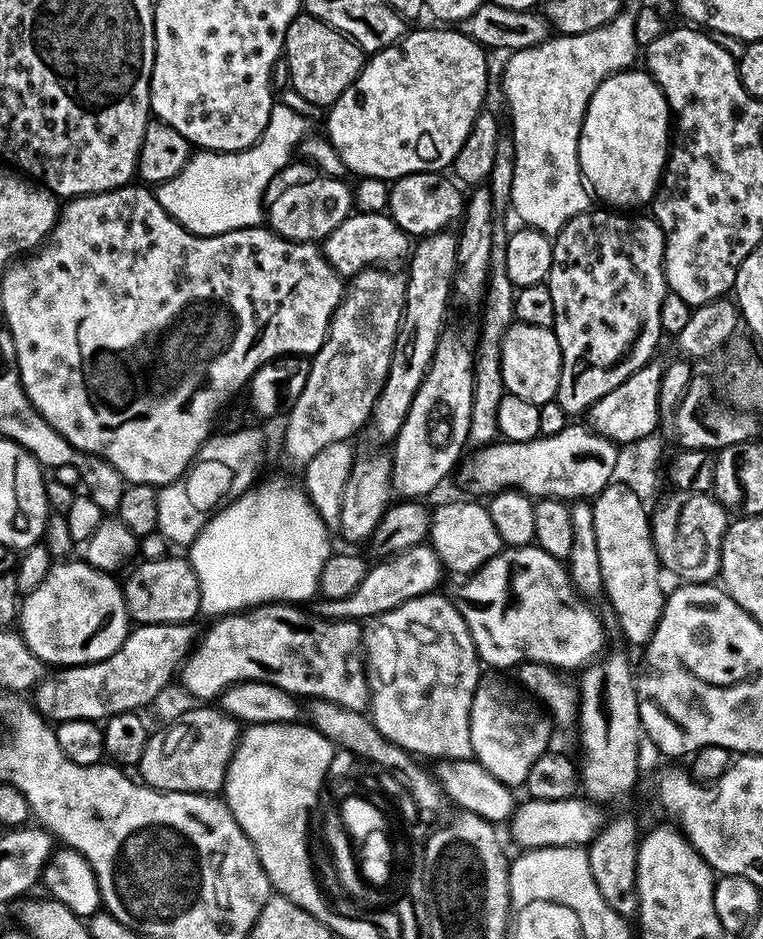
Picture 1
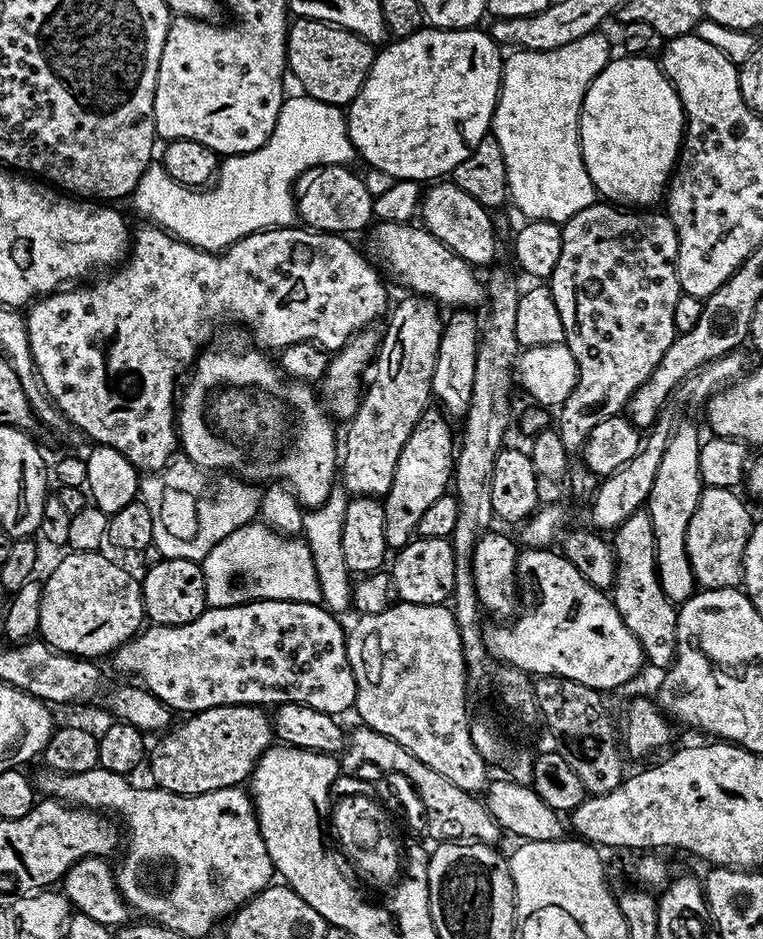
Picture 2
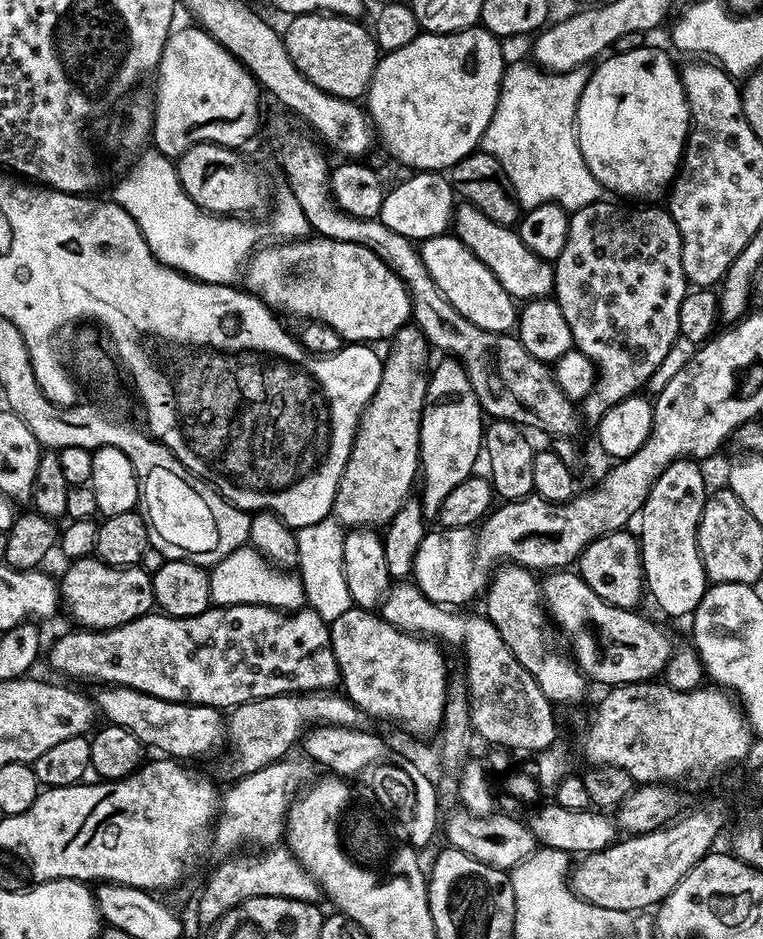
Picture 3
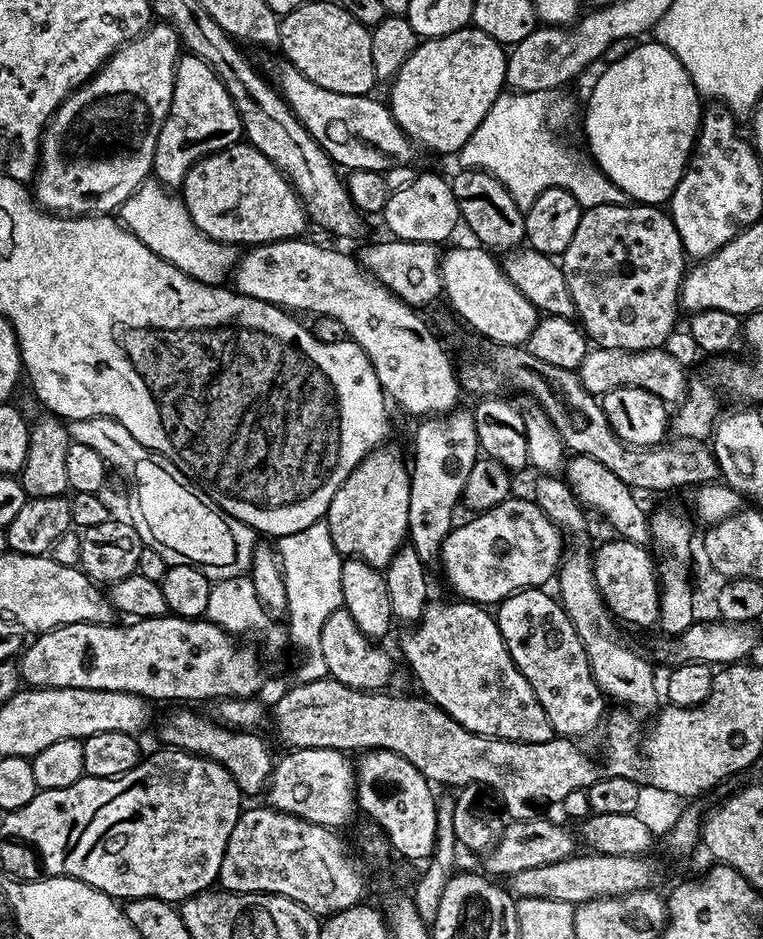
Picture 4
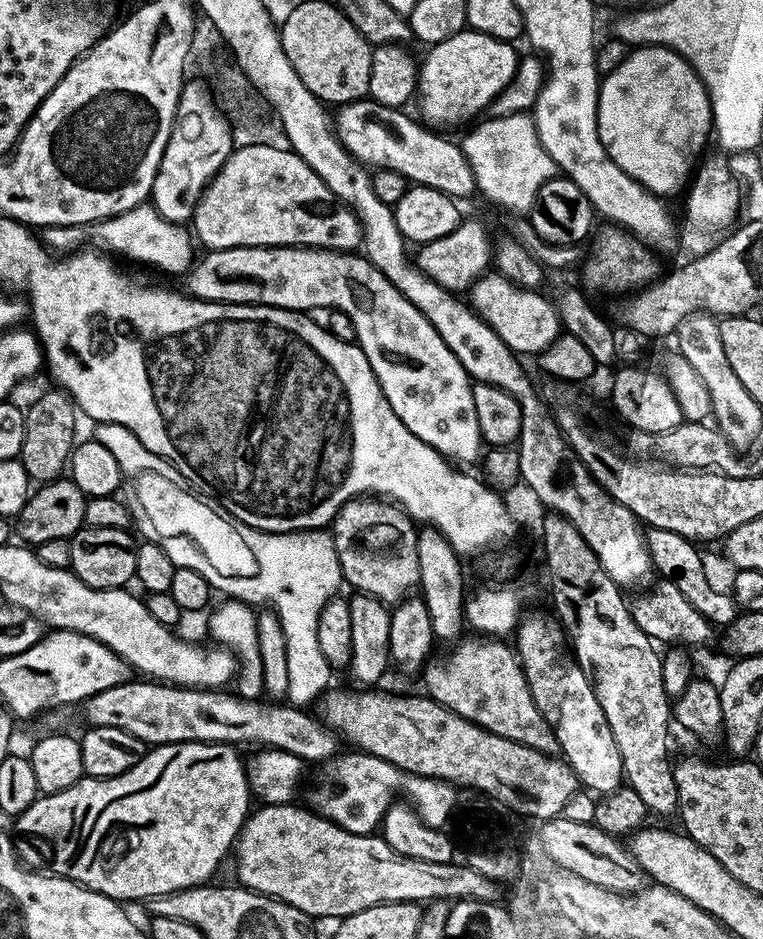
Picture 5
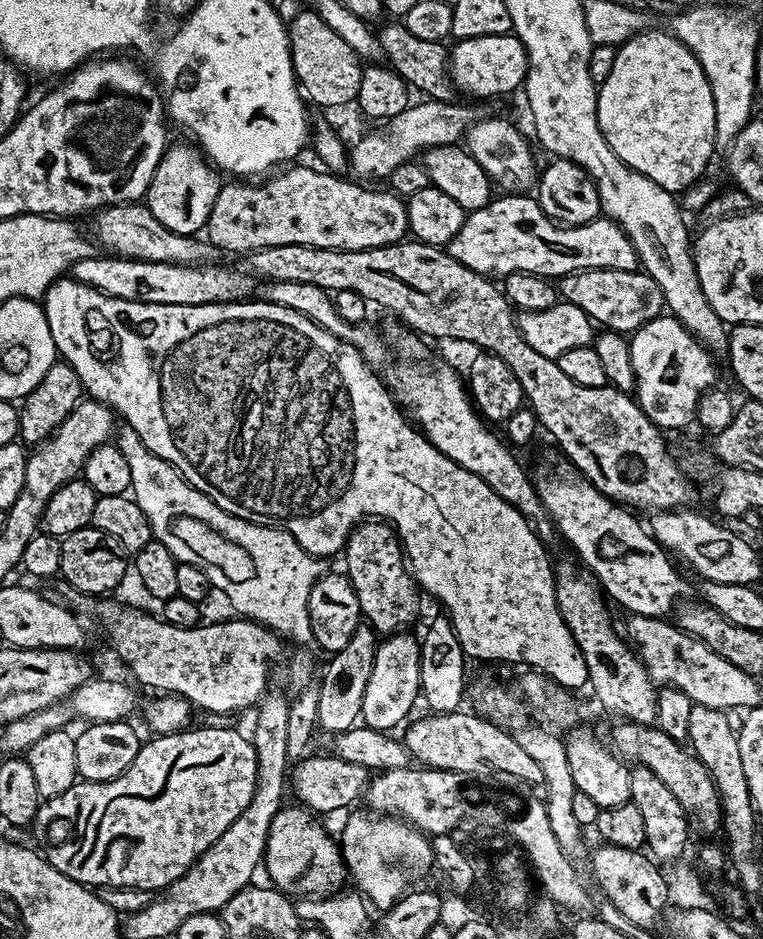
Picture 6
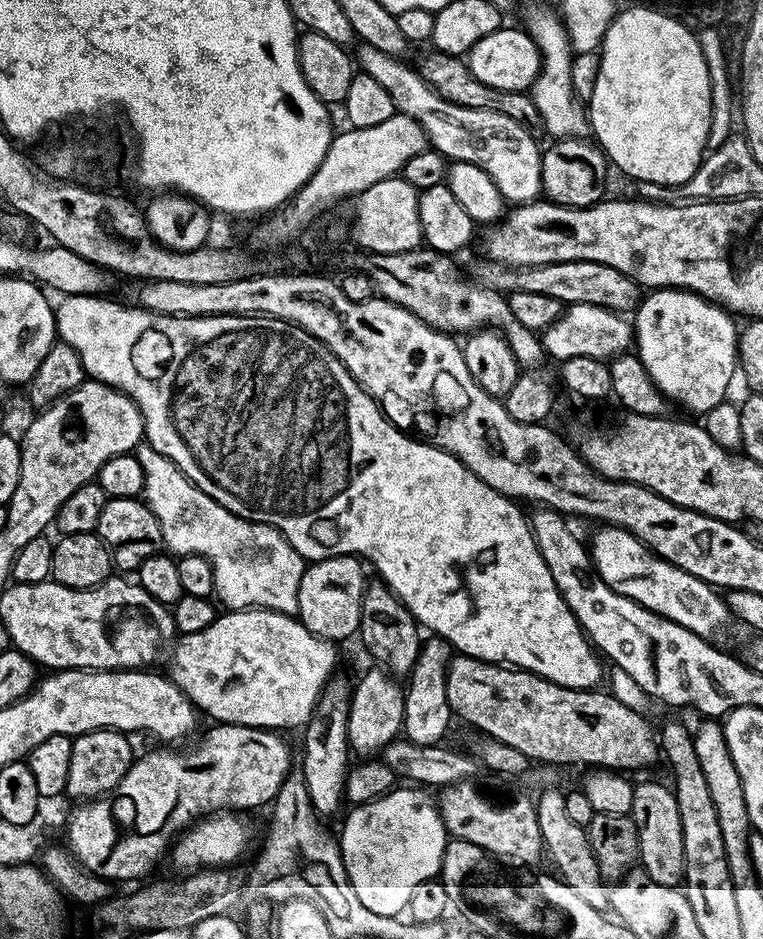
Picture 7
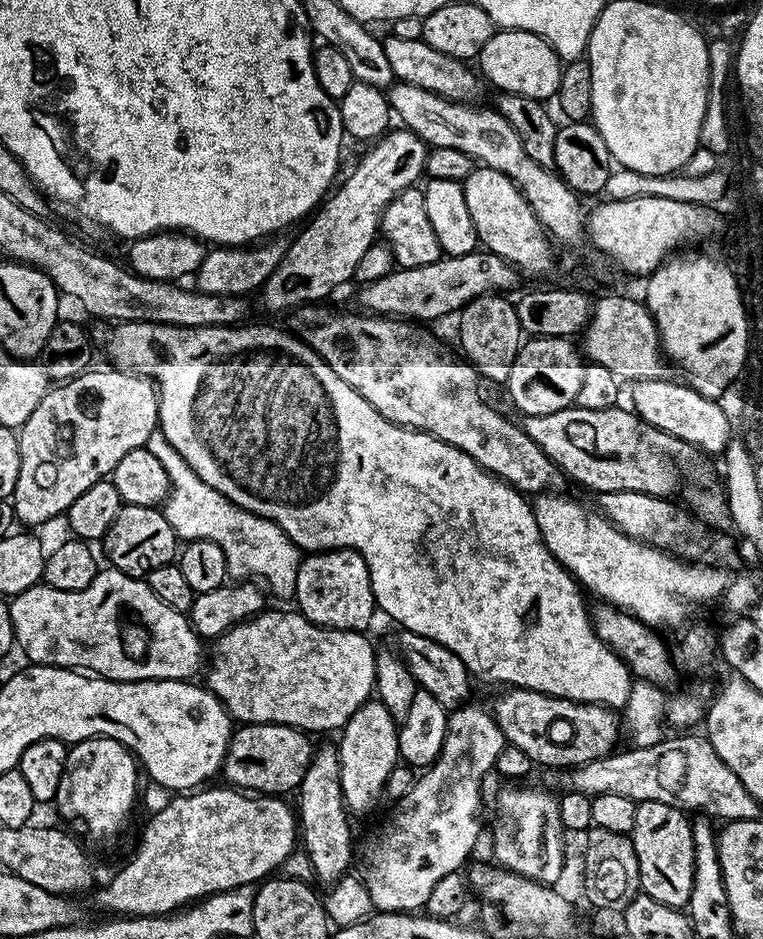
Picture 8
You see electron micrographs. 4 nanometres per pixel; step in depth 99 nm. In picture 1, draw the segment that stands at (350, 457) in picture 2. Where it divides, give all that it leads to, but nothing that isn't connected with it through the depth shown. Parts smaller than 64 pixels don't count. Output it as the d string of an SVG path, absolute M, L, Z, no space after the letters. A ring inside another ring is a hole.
M455 231L436 232L433 236L423 237L411 251L412 265L406 271L408 286L404 317L396 335L396 345L392 347L390 370L370 417L371 427L376 427L377 434L385 436L388 442L395 441L396 435L402 430L402 422L406 422L406 414L410 414L410 402L414 402L414 394L418 394L418 386L422 386L428 367L432 364L434 350L445 335L448 300L450 304L454 296L452 281L456 278L457 239Z

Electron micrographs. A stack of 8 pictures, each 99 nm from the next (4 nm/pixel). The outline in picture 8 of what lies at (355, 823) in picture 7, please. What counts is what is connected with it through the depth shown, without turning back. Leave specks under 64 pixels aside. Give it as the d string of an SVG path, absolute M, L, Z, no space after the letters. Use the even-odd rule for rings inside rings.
M465 702L461 704L459 708L455 709L455 711L449 715L448 733L444 739L440 757L436 759L436 763L433 764L431 768L421 771L419 775L415 777L413 788L400 800L395 801L393 808L396 809L393 810L392 817L381 826L380 833L378 833L364 848L365 868L364 874L362 873L362 881L366 890L369 891L373 909L379 910L380 912L415 913L417 910L423 909L425 905L427 905L430 894L434 890L434 886L438 882L442 882L442 878L446 878L446 874L460 872L461 869L469 863L468 855L475 850L476 843L480 840L480 783L483 782L484 775L486 775L488 771L493 771L493 769L496 768L496 760L499 758L502 749L506 747L504 735L498 726L495 716L492 715L487 707L479 708L478 705L472 703L473 702Z

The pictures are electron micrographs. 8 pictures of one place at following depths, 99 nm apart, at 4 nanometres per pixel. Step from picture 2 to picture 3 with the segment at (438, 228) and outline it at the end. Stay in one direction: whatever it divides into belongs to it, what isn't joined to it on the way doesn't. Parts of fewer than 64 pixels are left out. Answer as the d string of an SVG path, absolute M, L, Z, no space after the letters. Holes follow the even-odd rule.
M457 203L454 208L454 234L498 278L502 290L517 302L551 297L556 287L556 274L549 261L538 258L530 246L522 242L519 231L507 224L499 224L472 204Z

